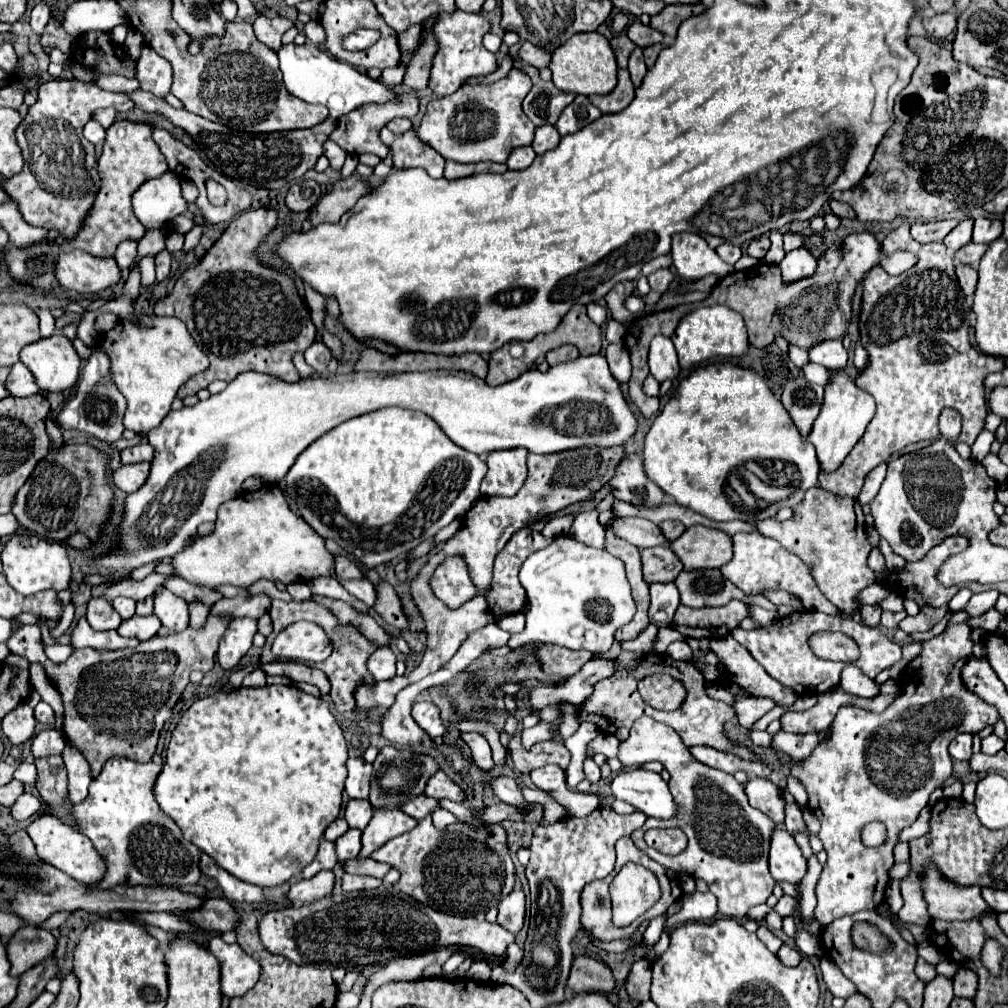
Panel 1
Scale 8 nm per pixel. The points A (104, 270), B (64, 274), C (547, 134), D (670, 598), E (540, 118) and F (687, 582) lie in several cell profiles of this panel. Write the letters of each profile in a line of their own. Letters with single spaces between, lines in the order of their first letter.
A B
C
D
E
F

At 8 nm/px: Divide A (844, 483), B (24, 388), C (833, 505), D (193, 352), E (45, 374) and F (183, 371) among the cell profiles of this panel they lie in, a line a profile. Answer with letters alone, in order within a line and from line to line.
A
B
C
D F
E

